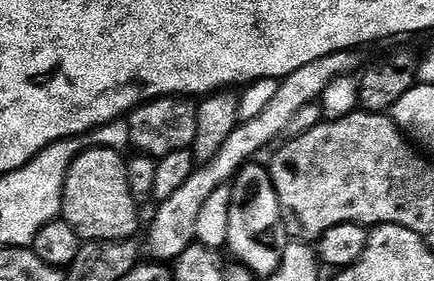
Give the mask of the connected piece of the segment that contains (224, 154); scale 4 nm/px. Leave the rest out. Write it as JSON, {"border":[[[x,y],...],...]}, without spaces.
{"border":[[[357,50],[327,54],[323,58],[315,58],[315,62],[307,62],[307,66],[299,66],[299,70],[284,77],[271,103],[255,118],[240,121],[237,128],[231,130],[227,143],[219,150],[219,154],[215,154],[215,158],[211,158],[208,163],[194,167],[191,178],[183,182],[182,188],[176,194],[171,194],[171,198],[156,205],[157,213],[149,224],[149,237],[143,240],[148,255],[150,252],[153,255],[150,257],[157,262],[172,262],[179,258],[179,254],[183,254],[183,250],[191,247],[197,239],[195,225],[203,202],[207,202],[210,194],[215,194],[215,190],[226,187],[237,175],[237,171],[256,157],[253,156],[256,152],[263,151],[268,144],[276,145],[285,136],[291,118],[295,118],[295,114],[303,110],[303,106],[317,104],[323,90],[327,90],[327,86],[331,86],[335,78],[354,75],[362,67],[361,54]]]}

